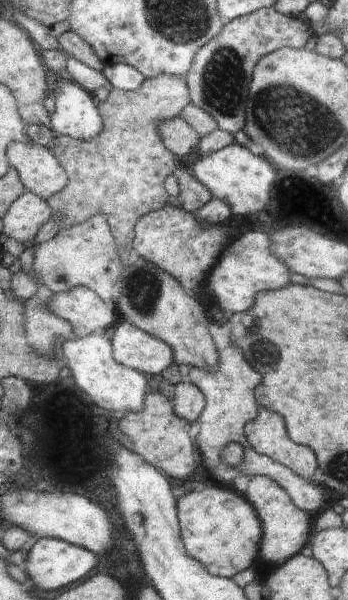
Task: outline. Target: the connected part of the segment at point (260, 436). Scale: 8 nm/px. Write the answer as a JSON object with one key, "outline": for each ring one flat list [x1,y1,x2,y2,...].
{"outline":[[263,409,253,421,244,427,249,445,258,454,264,454,275,462,289,466,293,473,306,480,313,480,311,475,317,469,315,453,309,447,295,445,285,431,283,417,270,409]]}

